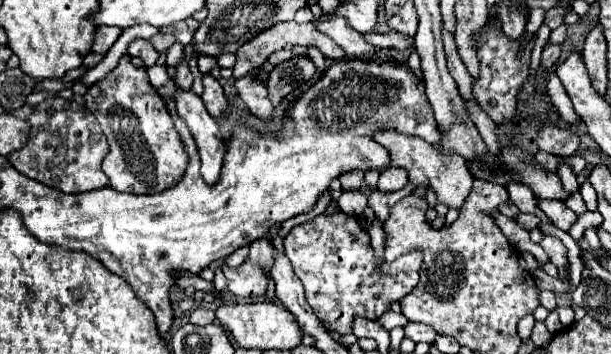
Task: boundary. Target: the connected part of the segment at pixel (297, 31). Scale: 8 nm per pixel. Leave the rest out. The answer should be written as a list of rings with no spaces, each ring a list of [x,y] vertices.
[[[279,22],[279,24],[263,30],[261,34],[257,34],[257,38],[249,40],[245,46],[241,46],[241,50],[237,50],[237,62],[233,66],[233,78],[241,78],[247,72],[257,70],[269,58],[269,54],[285,48],[287,44],[291,44],[291,46],[313,44],[327,58],[343,58],[345,56],[345,52],[329,36],[321,34],[313,24]]]

